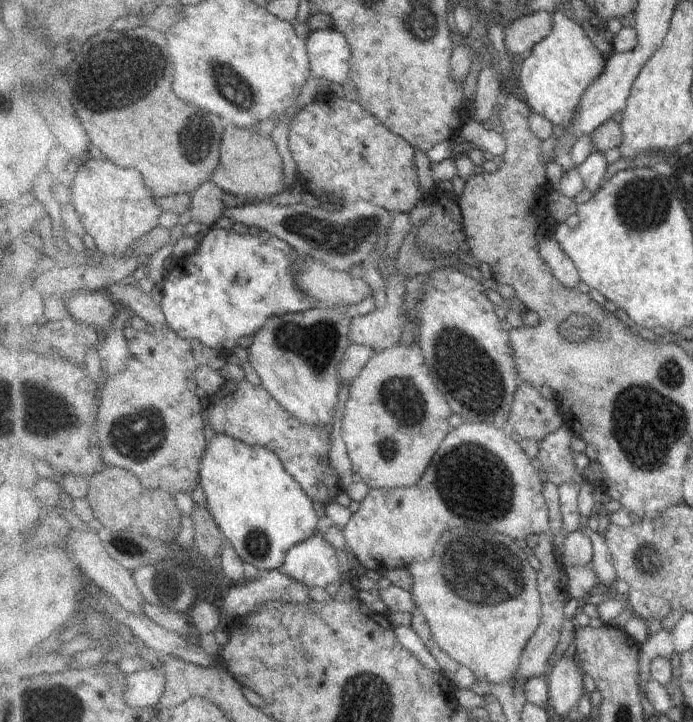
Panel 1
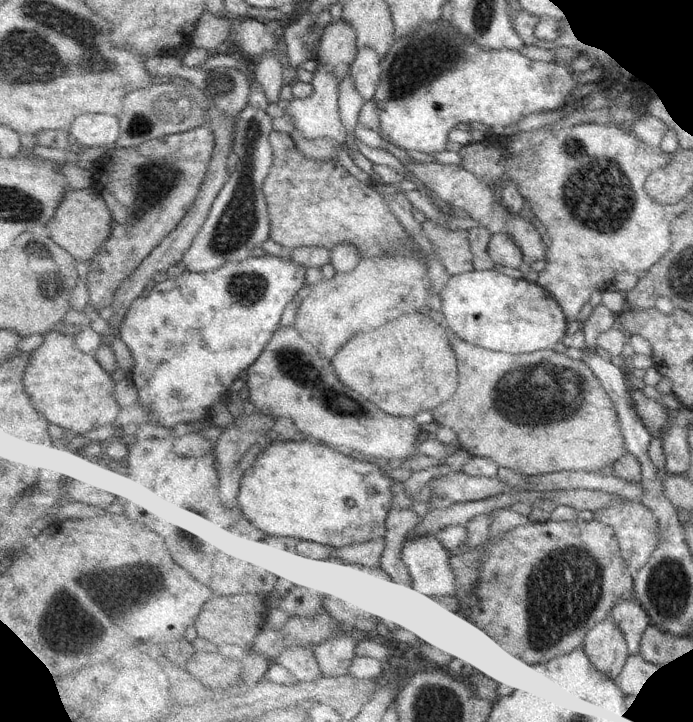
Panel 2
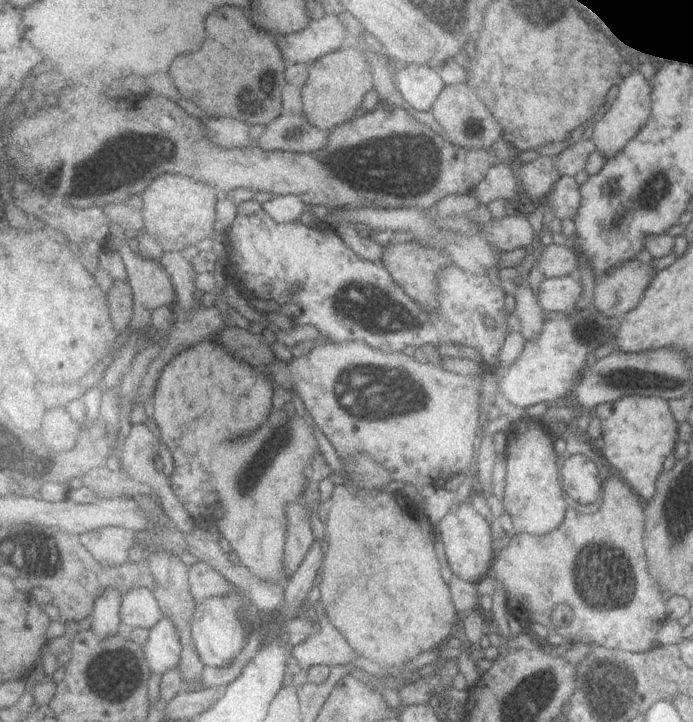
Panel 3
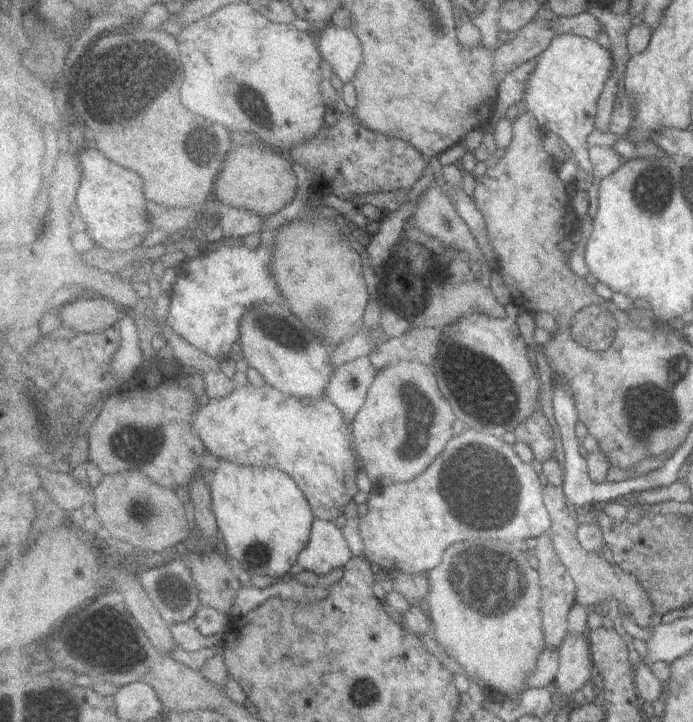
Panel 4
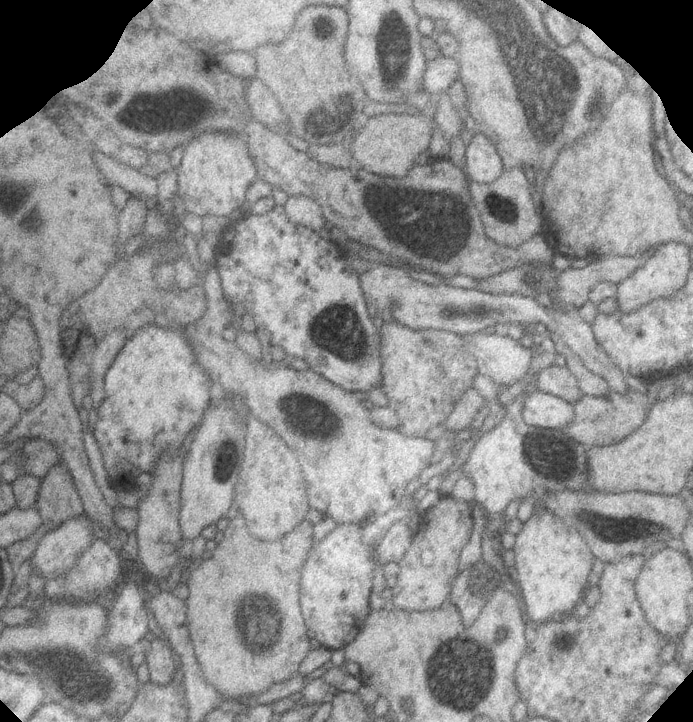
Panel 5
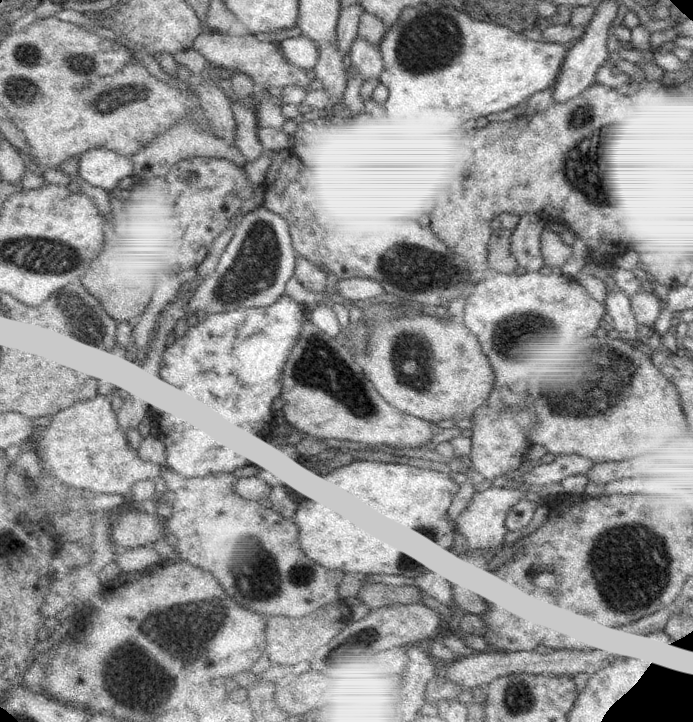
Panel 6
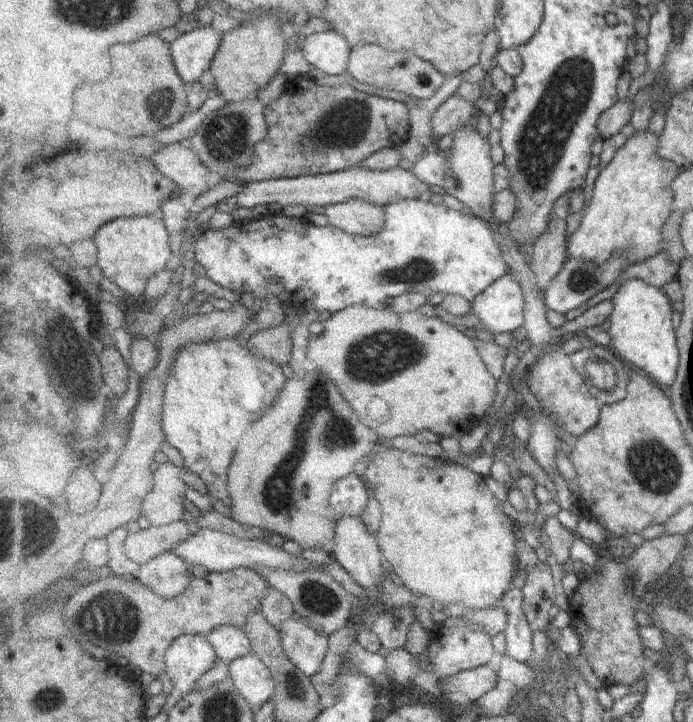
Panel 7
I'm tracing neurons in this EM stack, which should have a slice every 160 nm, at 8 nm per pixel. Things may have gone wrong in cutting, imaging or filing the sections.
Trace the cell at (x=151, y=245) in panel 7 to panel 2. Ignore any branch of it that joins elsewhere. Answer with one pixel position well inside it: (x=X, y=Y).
(x=74, y=389)

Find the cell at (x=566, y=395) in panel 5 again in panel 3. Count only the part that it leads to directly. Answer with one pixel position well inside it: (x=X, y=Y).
(x=557, y=260)

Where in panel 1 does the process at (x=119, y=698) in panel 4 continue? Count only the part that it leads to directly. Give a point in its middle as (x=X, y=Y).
(x=146, y=690)

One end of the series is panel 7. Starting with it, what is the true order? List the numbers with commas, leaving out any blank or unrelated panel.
7, 3, 5, 2, 6, 1, 4

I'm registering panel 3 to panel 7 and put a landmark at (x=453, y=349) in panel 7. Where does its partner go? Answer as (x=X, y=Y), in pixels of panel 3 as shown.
(x=449, y=407)

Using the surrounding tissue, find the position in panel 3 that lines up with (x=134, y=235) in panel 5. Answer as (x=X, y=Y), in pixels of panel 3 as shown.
(x=130, y=294)

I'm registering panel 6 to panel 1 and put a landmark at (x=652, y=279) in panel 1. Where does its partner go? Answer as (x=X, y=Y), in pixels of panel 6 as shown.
(x=489, y=65)

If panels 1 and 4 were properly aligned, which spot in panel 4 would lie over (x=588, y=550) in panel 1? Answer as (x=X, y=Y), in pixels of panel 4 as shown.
(x=588, y=550)

